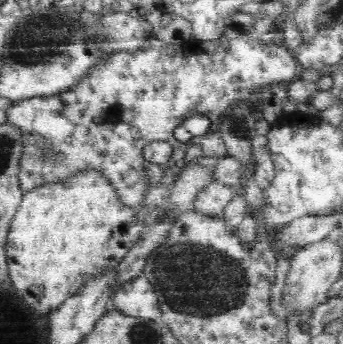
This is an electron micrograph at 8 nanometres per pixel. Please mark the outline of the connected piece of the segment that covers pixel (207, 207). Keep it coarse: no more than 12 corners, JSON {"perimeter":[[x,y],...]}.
{"perimeter":[[214,180],[199,191],[194,207],[223,217],[236,187]]}

